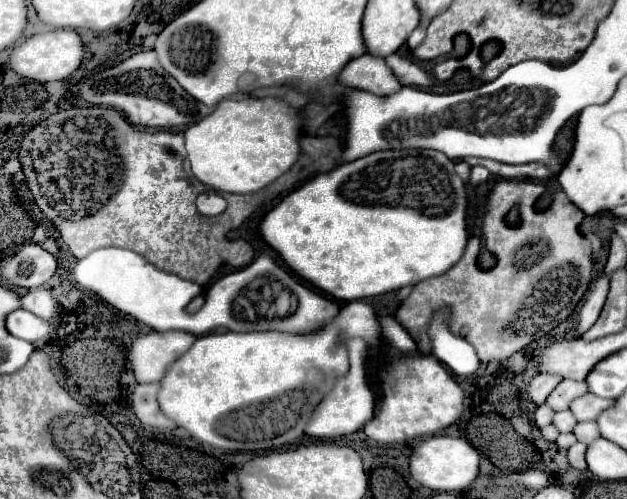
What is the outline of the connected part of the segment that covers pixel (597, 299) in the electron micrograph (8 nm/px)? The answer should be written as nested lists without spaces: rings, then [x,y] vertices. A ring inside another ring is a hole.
[[[600,272],[592,284],[590,284],[590,292],[588,292],[588,298],[580,310],[580,322],[578,322],[578,336],[582,336],[590,326],[594,326],[594,322],[598,320],[600,312],[602,312],[602,306],[606,302],[606,294],[608,294],[608,284],[610,284],[610,278]]]

